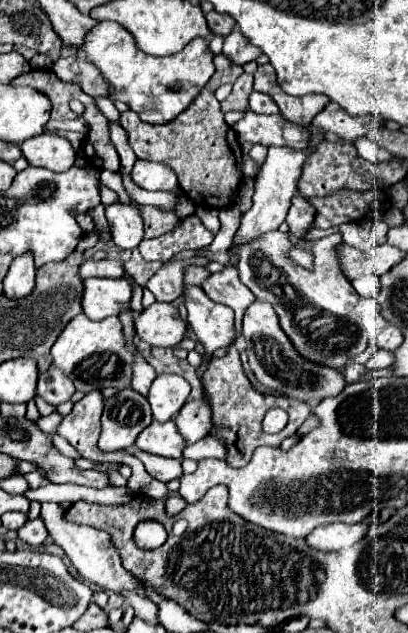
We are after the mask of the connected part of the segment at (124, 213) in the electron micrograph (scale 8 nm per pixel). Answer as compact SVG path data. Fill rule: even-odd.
M115 202L111 206L107 206L107 220L111 224L111 234L113 234L113 242L123 248L137 248L139 242L145 236L145 228L143 228L143 218L137 212L135 206L125 206L121 202Z

